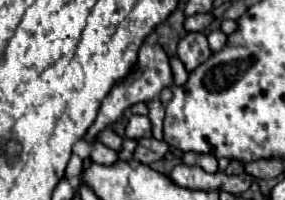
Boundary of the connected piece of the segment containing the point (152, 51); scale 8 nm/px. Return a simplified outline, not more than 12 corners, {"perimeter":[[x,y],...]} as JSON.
{"perimeter":[[142,44],[138,70],[104,98],[86,142],[144,102],[152,136],[163,140],[160,92],[172,88],[160,44]]}

